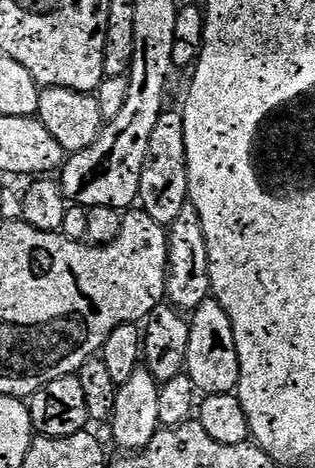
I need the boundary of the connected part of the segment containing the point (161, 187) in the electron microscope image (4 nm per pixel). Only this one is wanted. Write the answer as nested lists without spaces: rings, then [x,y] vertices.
[[[162,110],[155,129],[151,129],[146,161],[143,163],[142,180],[139,181],[139,207],[160,227],[169,228],[183,213],[189,203],[189,182],[187,181],[187,141],[183,137],[183,117],[181,111]]]

